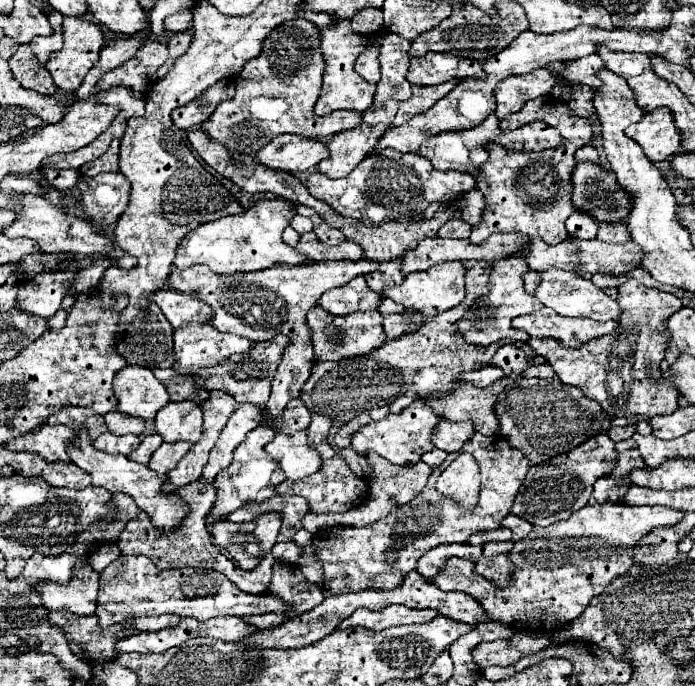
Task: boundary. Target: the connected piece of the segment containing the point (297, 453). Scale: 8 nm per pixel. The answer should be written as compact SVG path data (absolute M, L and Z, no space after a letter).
M298 432L298 434L276 434L274 440L266 446L266 452L280 464L282 472L286 474L288 480L300 480L300 478L306 478L310 474L314 474L318 468L320 468L320 456L314 448L308 446L308 436L306 432Z

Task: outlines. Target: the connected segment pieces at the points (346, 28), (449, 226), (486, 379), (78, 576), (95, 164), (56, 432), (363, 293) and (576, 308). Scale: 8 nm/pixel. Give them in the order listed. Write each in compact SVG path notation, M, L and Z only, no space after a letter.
M338 20L338 28L332 28L332 30L324 30L322 32L322 54L324 54L324 60L326 60L326 68L324 68L324 84L322 84L322 92L320 92L320 98L314 106L314 112L318 116L324 116L324 114L330 114L332 110L340 110L340 108L346 108L346 110L368 110L372 106L372 100L374 100L374 92L376 92L376 86L366 82L364 78L360 78L360 74L356 74L354 70L354 62L358 58L358 54L364 50L366 46L366 38L362 34L356 34L352 32L350 28L350 20Z
M452 218L450 222L446 222L440 230L438 230L438 236L440 238L468 238L470 236L470 230L472 226L468 222L464 222L462 218Z
M488 366L488 368L482 368L482 370L476 370L476 372L468 372L464 376L460 376L460 380L466 380L466 382L472 382L476 386L490 386L494 384L498 378L502 378L504 372L496 366Z
M78 560L68 586L42 582L38 584L38 590L42 594L42 604L48 610L52 612L68 610L72 614L88 616L88 614L94 614L96 610L98 582L100 582L100 574L90 566L90 562Z
M114 140L114 142L110 144L110 148L108 148L100 158L84 164L84 166L80 168L82 176L84 176L84 174L86 174L86 176L96 176L96 174L100 174L100 172L118 172L118 146L120 146L120 142Z
M40 424L36 430L30 430L22 434L22 438L14 438L10 442L4 442L10 450L30 450L38 452L46 462L62 460L70 462L66 454L66 440L72 440L72 428L62 424Z
M354 278L352 282L336 288L336 290L328 290L328 294L324 294L320 298L318 304L322 304L322 308L330 314L336 316L346 316L350 312L358 312L358 310L376 310L380 304L382 296L376 294L374 290L370 290L366 286L364 278Z
M550 268L540 272L542 280L534 292L534 296L548 308L552 308L554 312L558 312L560 316L584 316L584 318L592 318L592 320L616 320L620 316L620 306L614 298L610 298L608 294L604 294L602 288L594 286L588 278L576 274L576 272L568 272L568 270L560 270L560 268Z

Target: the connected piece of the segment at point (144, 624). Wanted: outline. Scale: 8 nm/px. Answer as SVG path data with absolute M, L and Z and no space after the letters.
M166 614L166 616L154 616L154 618L138 618L134 622L136 630L162 630L162 628L170 628L176 626L182 618L174 616L174 614Z

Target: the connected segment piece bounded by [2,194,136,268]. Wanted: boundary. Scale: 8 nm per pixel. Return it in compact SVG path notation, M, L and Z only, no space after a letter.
M24 196L24 198L14 198L20 206L16 208L16 222L8 228L2 230L2 234L6 236L28 236L34 242L38 242L42 252L80 252L80 254L102 254L108 256L112 262L118 262L124 268L132 268L136 264L134 258L130 258L128 254L124 254L120 248L114 248L112 240L106 238L104 232L98 232L96 228L92 228L82 216L78 216L74 210L64 210L62 206L50 204L48 200L44 200L42 196Z

